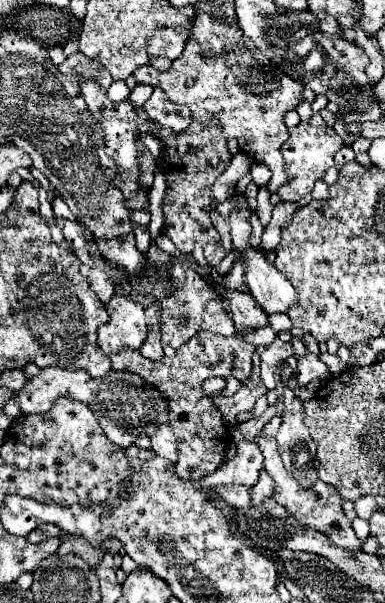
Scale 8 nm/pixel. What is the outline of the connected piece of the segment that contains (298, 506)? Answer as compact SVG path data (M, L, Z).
M258 434L258 446L264 454L264 468L268 470L268 474L276 480L276 494L274 494L274 500L278 504L282 504L290 516L296 518L298 524L302 526L308 526L308 528L314 528L318 532L322 532L332 544L344 548L344 550L350 550L350 552L360 552L362 550L362 540L354 534L352 530L352 524L350 524L350 518L346 518L344 510L342 510L342 498L338 494L338 490L332 486L332 484L326 484L322 480L316 480L316 484L310 488L310 490L304 490L300 488L298 480L292 478L284 466L282 466L282 460L278 456L276 450L276 440L268 440L266 436Z

